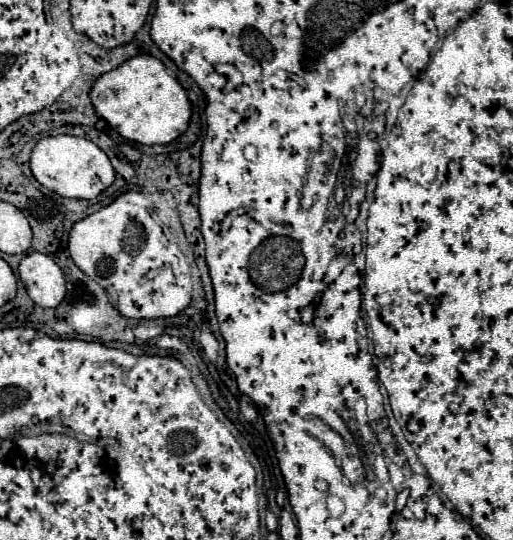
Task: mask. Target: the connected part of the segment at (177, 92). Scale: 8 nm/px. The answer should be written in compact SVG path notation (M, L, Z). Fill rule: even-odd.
M135 55L117 69L103 73L95 81L89 97L97 115L105 119L111 129L121 137L143 145L169 143L177 139L187 129L191 117L187 93L177 79L165 71L165 65L151 55Z

